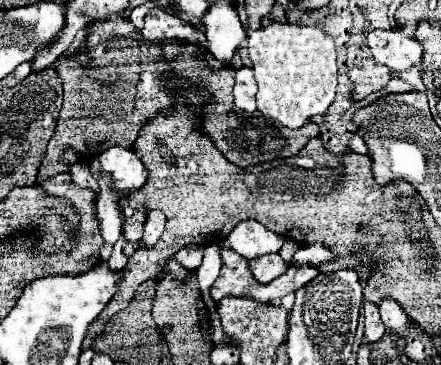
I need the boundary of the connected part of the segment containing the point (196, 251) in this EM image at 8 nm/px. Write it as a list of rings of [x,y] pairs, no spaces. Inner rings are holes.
[[[196,243],[184,245],[180,251],[172,253],[172,255],[166,259],[166,263],[164,263],[162,269],[158,271],[156,279],[160,279],[160,277],[168,271],[168,263],[170,263],[170,261],[176,261],[178,265],[182,265],[184,269],[190,269],[190,271],[192,271],[194,267],[200,267],[200,263],[202,263],[202,253],[204,253],[204,247],[202,247],[202,245],[196,245]]]

